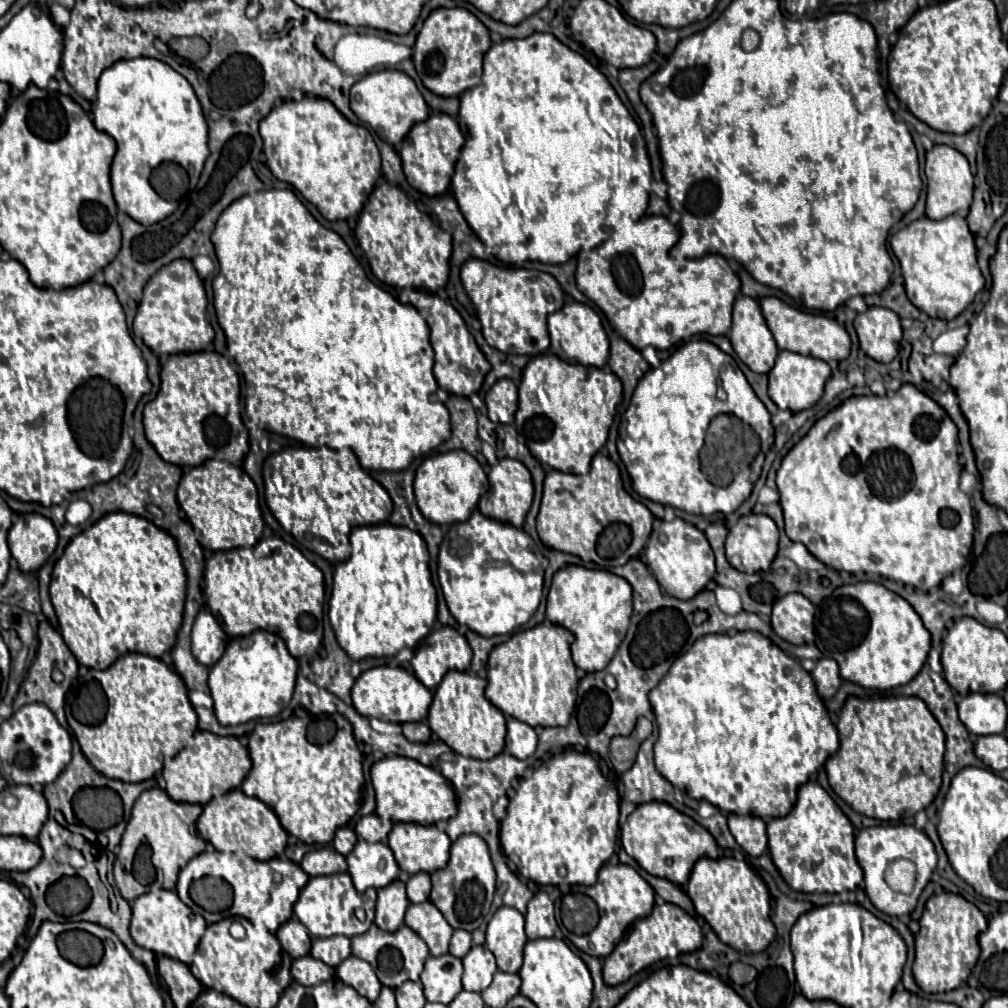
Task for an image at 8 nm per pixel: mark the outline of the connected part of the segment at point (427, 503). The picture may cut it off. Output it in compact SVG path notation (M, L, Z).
M450 450L444 454L436 454L426 458L414 476L414 494L416 504L426 520L446 526L452 522L466 522L468 514L476 508L482 494L490 488L486 472L478 464L478 460L466 450Z

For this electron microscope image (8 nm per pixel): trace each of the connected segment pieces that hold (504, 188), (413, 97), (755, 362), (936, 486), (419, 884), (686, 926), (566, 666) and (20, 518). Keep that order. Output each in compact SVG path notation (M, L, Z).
M534 32L534 34L532 34L532 36L528 36L528 38L502 40L502 42L494 44L494 46L486 52L486 56L484 56L484 76L482 76L482 84L480 84L480 86L476 86L476 88L472 88L472 90L466 90L466 92L460 96L460 114L454 118L456 118L458 126L462 128L464 136L466 136L466 142L464 142L464 146L462 146L462 150L460 150L460 158L458 158L458 162L456 162L456 172L454 172L454 176L452 176L452 186L454 186L454 188L452 188L452 192L454 192L454 198L456 198L458 206L460 206L460 212L464 214L464 218L466 218L466 222L470 224L470 228L474 230L474 234L484 242L484 246L488 246L488 248L492 248L492 250L494 250L494 256L496 256L498 260L508 262L508 264L516 264L516 262L524 262L524 260L536 260L536 262L544 262L544 264L564 264L564 262L568 262L570 258L575 258L577 260L578 268L578 254L580 254L582 250L584 250L584 252L594 250L594 248L596 248L596 246L600 246L602 242L612 240L612 238L614 238L614 234L620 234L620 232L628 230L634 222L638 222L640 218L648 216L646 214L646 209L648 208L650 198L652 168L650 168L650 158L648 158L648 152L646 152L646 142L644 142L644 138L642 138L640 126L636 124L636 120L632 118L632 114L628 112L628 108L626 108L626 106L622 104L622 100L618 98L618 94L616 94L616 92L614 92L614 88L610 86L608 78L606 78L598 68L594 68L594 66L592 66L584 56L580 56L580 54L578 54L578 52L574 52L574 50L570 50L566 44L562 44L554 34Z
M382 70L382 72L366 74L360 82L356 82L356 86L352 86L350 106L362 122L370 124L384 142L396 148L400 148L404 134L408 134L408 130L416 122L422 122L430 114L430 108L424 102L420 90L416 88L414 80L398 70Z
M740 294L734 302L732 328L728 334L738 358L758 374L766 374L774 366L778 346L766 320L762 316L758 300Z
M904 384L900 390L886 394L886 396L850 396L846 402L830 410L824 418L816 420L812 428L806 432L806 436L796 442L790 452L784 456L778 474L776 484L780 492L780 506L784 510L784 522L786 522L786 534L792 542L802 542L820 562L826 566L832 566L836 570L846 570L850 574L858 572L872 572L880 574L888 580L912 584L920 590L930 590L934 586L940 586L942 578L948 576L952 570L962 568L966 562L966 556L970 554L972 540L974 540L974 512L970 498L960 490L960 472L962 466L958 462L958 428L952 422L952 418L946 414L942 406L938 406L932 398L928 398L924 392L920 392L912 384Z
M418 872L418 874L412 874L410 880L406 882L406 892L408 892L408 898L410 902L424 902L428 900L428 894L430 894L430 874L428 872Z
M670 902L656 904L648 916L636 920L630 926L626 940L622 940L614 948L614 952L604 958L604 982L608 986L616 986L620 982L626 982L632 974L640 972L642 968L646 968L656 960L674 958L684 952L694 952L700 946L702 946L702 930L692 916L688 916L680 906L672 906Z
M538 624L530 630L522 630L510 636L510 640L498 644L488 658L488 686L486 686L486 698L498 706L504 714L514 716L520 722L526 722L530 726L566 726L574 704L576 704L576 664L572 662L570 646L574 642L574 636L564 626L552 624Z
M18 514L8 530L12 558L20 570L38 570L58 544L54 524L42 514Z

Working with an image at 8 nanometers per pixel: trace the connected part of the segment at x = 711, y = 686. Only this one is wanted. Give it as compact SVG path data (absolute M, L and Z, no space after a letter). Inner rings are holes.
M748 630L748 632L738 632L738 634L706 634L702 638L698 638L692 648L680 656L672 668L668 670L668 674L660 680L660 684L652 690L650 694L650 704L658 722L658 740L654 744L654 762L656 768L660 770L660 774L664 774L664 778L684 790L690 798L696 800L708 800L710 804L718 806L724 812L732 812L732 814L752 814L752 816L760 816L764 820L768 818L778 818L784 816L792 810L794 802L796 802L796 792L802 784L808 782L810 774L826 762L828 756L832 756L838 750L838 732L836 726L830 720L828 710L822 698L816 692L814 680L812 676L802 670L798 666L796 660L788 658L776 644L772 644L766 636L762 636L760 632Z

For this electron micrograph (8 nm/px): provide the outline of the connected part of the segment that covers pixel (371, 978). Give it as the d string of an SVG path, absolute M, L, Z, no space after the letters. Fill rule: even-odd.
M348 956L344 962L340 962L340 966L336 968L336 976L348 986L352 986L358 994L368 998L370 1002L374 1002L376 996L380 994L382 984L376 978L376 972L368 962L356 956Z

